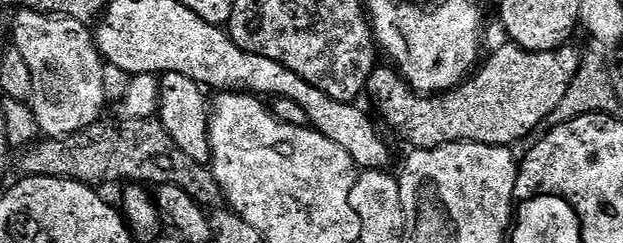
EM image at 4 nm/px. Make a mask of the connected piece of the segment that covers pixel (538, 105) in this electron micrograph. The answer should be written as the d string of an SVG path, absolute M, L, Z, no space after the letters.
M503 46L497 49L496 54L491 55L494 57L487 64L485 61L481 65L477 75L443 94L416 92L389 67L386 69L378 66L370 76L368 92L374 95L374 104L378 107L379 114L386 119L387 126L396 135L403 136L410 143L411 149L443 148L446 144L487 144L505 148L519 144L526 136L534 136L537 128L549 116L551 119L557 113L560 102L576 78L582 55L583 53L574 49L574 46L554 48L550 52L527 52L525 48Z

